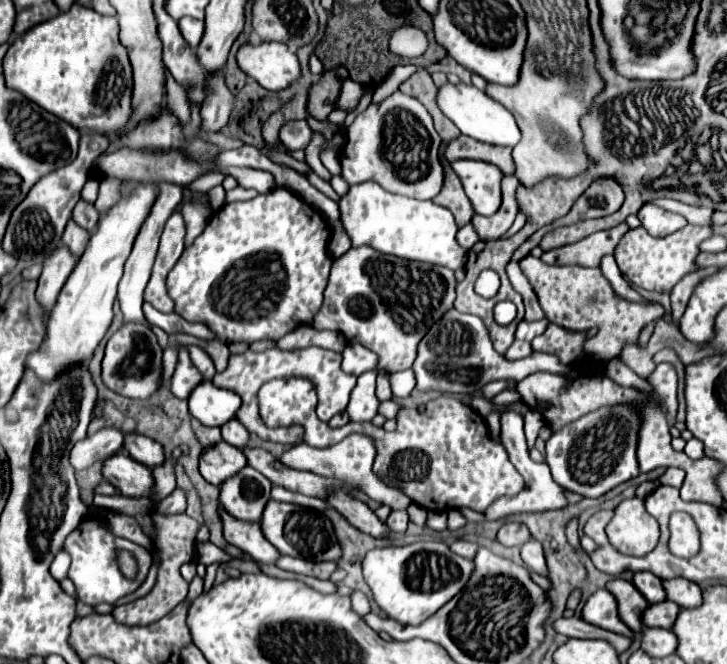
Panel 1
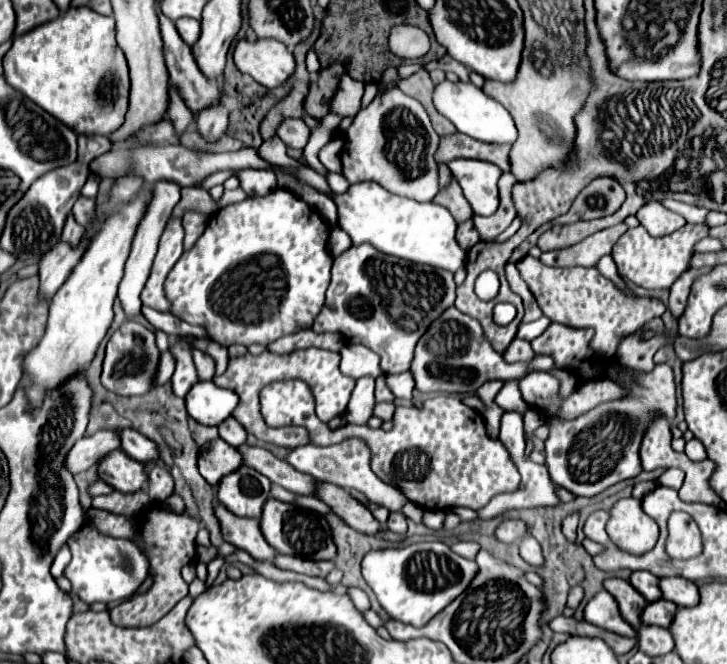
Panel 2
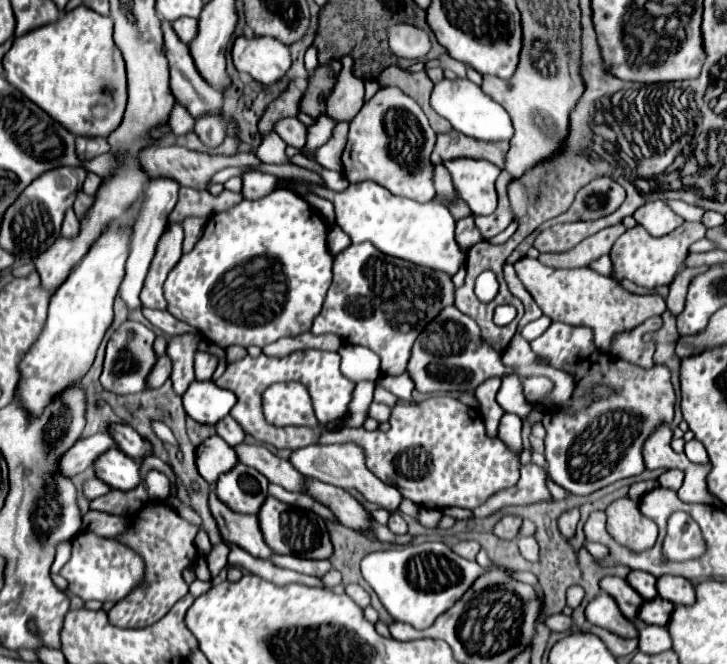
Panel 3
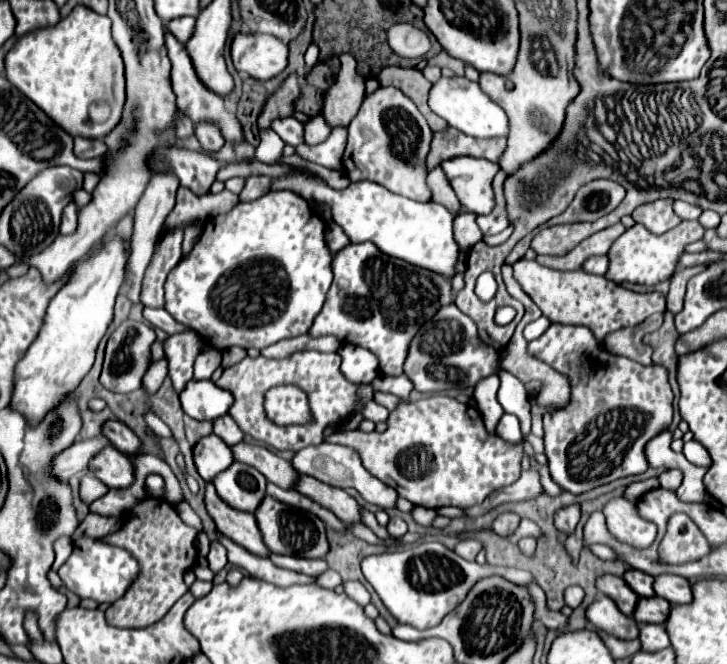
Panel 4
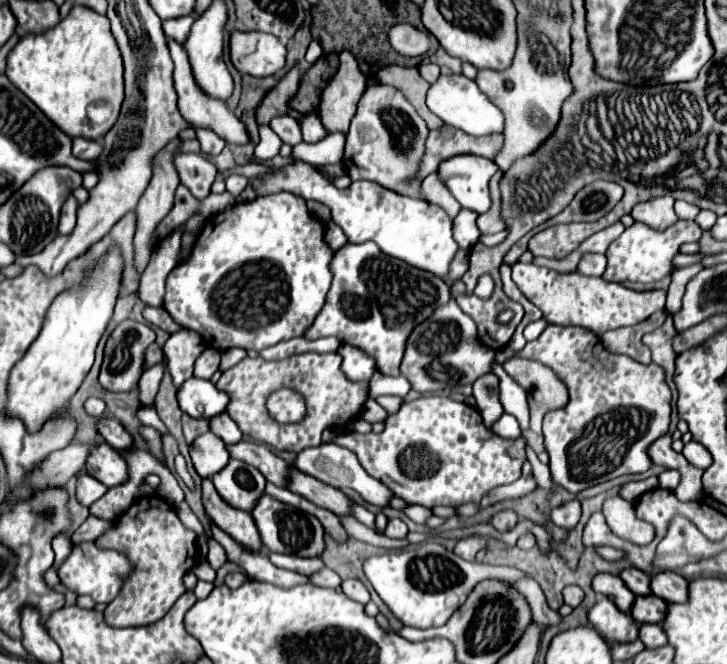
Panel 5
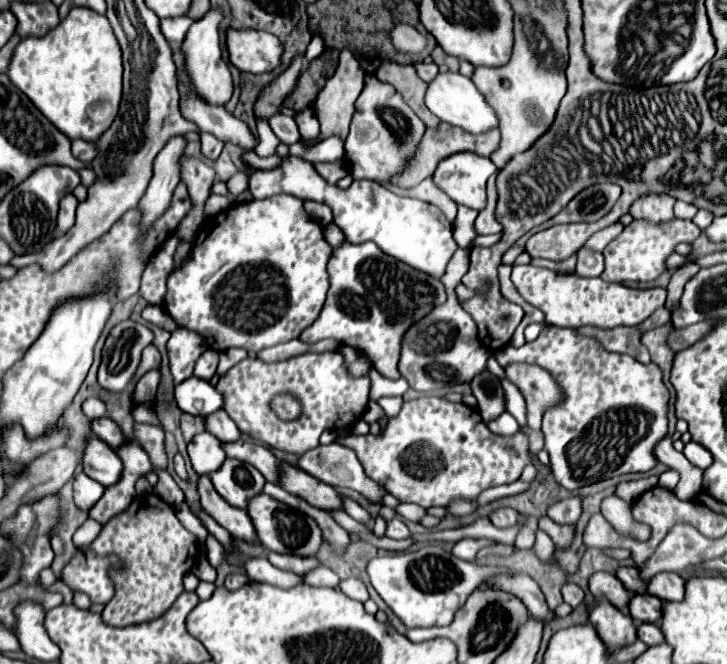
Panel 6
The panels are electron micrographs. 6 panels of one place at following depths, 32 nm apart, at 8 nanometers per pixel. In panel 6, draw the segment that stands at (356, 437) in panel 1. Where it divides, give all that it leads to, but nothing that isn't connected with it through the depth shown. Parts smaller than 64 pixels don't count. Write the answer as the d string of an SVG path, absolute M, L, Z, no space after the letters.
M336 442L304 452L298 466L334 488L352 488L374 504L382 504L382 498L388 494L386 488L366 476L362 464L356 460L354 450Z

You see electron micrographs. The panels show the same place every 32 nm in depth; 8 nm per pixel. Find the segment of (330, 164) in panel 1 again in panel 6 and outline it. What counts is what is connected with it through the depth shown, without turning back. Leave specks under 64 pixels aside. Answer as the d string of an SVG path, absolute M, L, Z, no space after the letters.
M330 136L322 142L316 142L312 146L306 146L306 144L294 144L290 146L290 154L292 156L298 156L298 158L304 158L312 164L318 164L318 162L336 162L344 156L344 142L340 136Z

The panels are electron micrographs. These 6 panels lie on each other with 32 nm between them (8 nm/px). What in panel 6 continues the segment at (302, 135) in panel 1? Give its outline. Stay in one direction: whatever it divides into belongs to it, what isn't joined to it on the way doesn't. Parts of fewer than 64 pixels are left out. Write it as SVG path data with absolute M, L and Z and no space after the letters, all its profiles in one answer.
M276 114L270 118L270 128L274 130L274 134L284 142L284 144L296 144L300 142L300 130L298 130L298 124L292 116L286 116L286 114Z

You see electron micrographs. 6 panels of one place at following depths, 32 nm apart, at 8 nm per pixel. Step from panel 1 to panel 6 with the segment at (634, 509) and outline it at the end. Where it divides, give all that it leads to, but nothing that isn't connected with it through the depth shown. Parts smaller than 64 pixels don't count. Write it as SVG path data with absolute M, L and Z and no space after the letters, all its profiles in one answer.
M618 496L604 498L601 512L620 534L632 536L638 542L646 542L650 538L650 527L646 524L638 524L634 520L631 504L626 504L622 498Z

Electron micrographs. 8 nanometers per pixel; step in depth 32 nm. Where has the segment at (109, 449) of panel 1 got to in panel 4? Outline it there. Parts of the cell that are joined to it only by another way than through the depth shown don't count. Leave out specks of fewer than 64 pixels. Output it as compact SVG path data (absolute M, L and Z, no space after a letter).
M98 434L90 440L74 442L70 448L66 448L58 456L54 456L50 474L58 476L60 480L70 480L74 474L86 470L90 460L94 458L94 454L98 454L106 446L110 446L110 440L106 440L104 434Z

